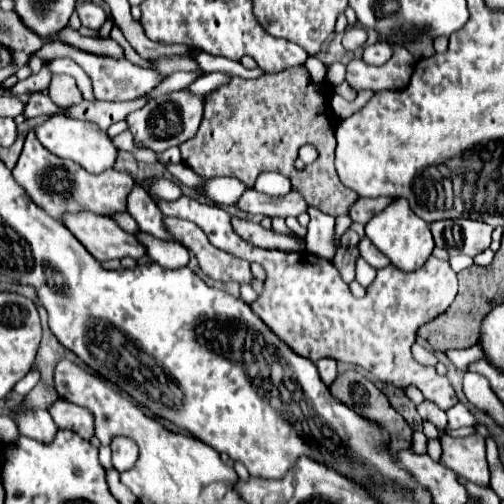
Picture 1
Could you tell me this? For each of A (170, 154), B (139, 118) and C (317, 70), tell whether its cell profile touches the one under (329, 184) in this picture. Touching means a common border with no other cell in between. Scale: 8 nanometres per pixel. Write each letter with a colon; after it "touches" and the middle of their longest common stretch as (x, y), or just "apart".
A: touches (180, 153)
B: touches (199, 124)
C: touches (311, 77)

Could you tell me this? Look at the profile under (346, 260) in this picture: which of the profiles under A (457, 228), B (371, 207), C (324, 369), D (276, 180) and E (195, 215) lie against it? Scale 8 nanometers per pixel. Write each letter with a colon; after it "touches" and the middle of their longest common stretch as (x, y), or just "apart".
A: apart
B: apart
C: apart
D: apart
E: touches (339, 272)

